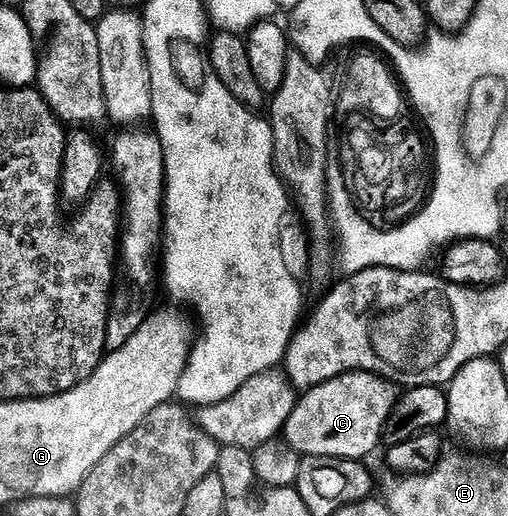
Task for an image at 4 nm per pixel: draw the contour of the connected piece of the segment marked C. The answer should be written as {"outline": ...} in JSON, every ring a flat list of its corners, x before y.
{"outline":[[351,370,347,374,338,374,319,386,312,386,307,394,296,401,289,420,284,424,281,434,288,446,296,455,311,458,353,458,366,459,366,454,375,450,375,445,383,438,383,429,393,412,393,408,401,397,396,383,381,378,377,374,371,374,368,370]]}

